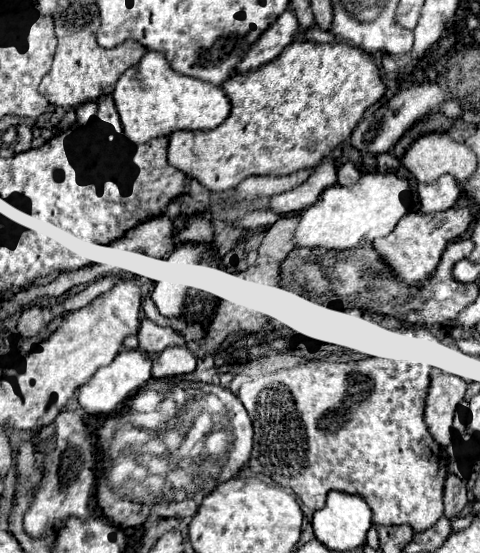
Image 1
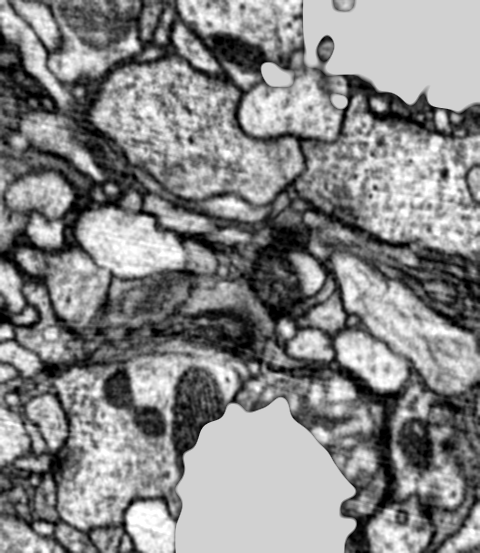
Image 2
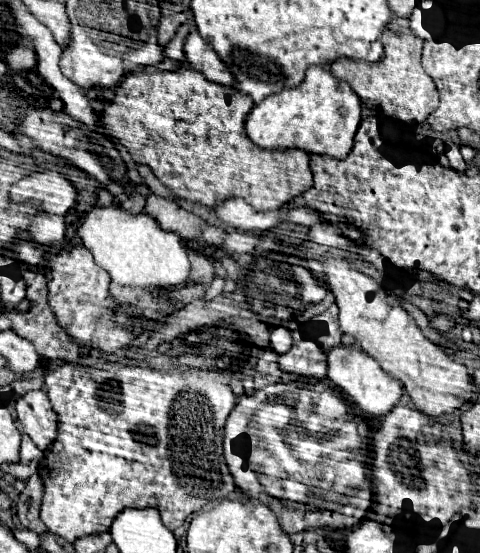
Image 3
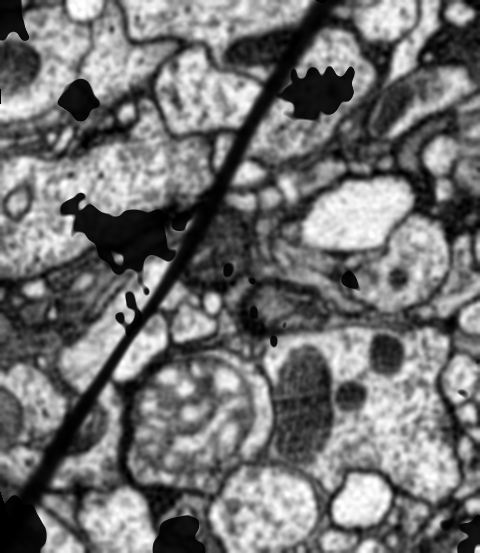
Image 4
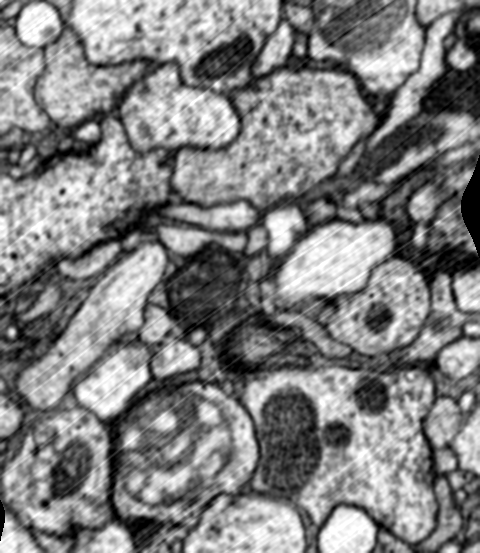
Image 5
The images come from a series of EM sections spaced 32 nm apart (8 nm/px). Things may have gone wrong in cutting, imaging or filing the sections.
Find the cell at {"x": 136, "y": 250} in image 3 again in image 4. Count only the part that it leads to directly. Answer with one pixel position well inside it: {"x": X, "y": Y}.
{"x": 357, "y": 218}

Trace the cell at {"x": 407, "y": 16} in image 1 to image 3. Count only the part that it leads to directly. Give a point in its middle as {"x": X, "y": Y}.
{"x": 51, "y": 13}

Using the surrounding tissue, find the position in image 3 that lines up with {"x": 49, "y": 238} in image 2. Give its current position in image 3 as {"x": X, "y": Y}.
{"x": 49, "y": 233}

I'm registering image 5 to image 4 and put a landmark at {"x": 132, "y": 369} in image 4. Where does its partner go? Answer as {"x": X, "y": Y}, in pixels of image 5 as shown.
{"x": 113, "y": 402}

